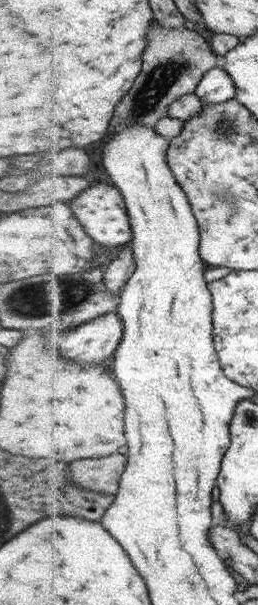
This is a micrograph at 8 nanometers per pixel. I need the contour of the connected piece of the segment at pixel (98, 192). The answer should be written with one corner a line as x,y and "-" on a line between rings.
96,184
85,190
70,204
73,204
73,210
77,210
77,218
81,218
80,221
96,242
107,247
124,246
135,238
128,202
119,187
111,184

